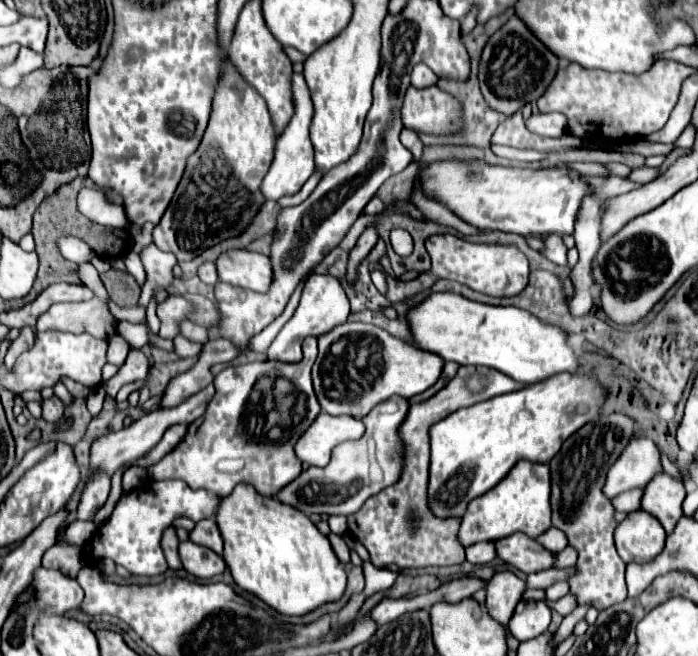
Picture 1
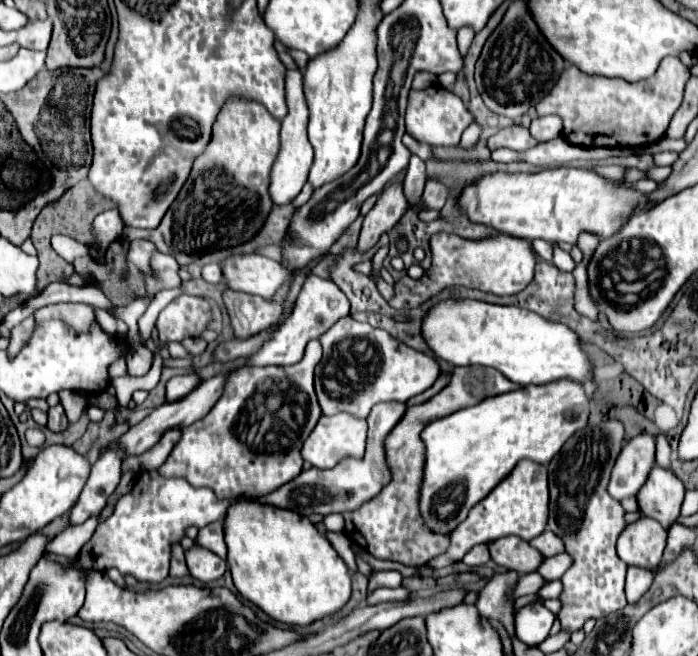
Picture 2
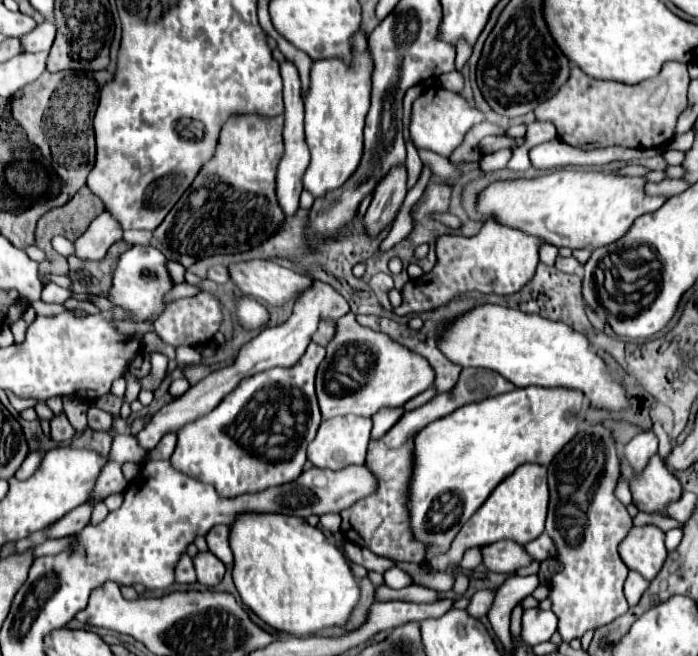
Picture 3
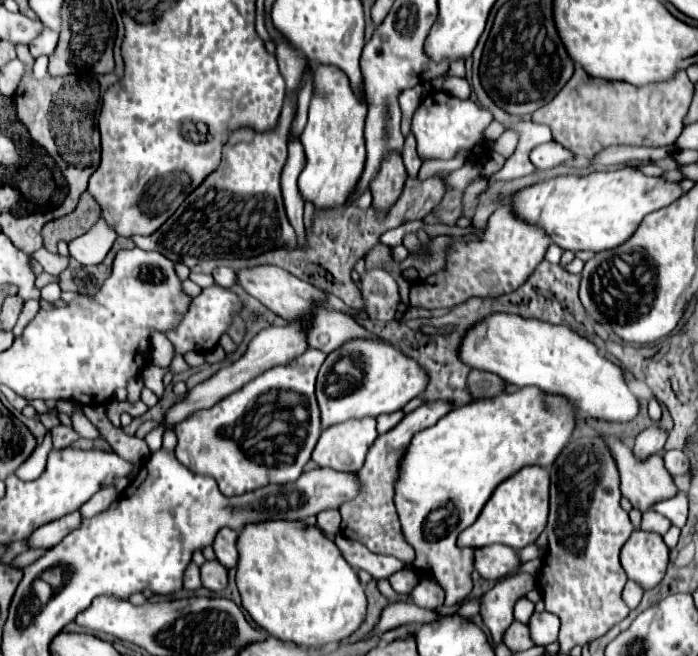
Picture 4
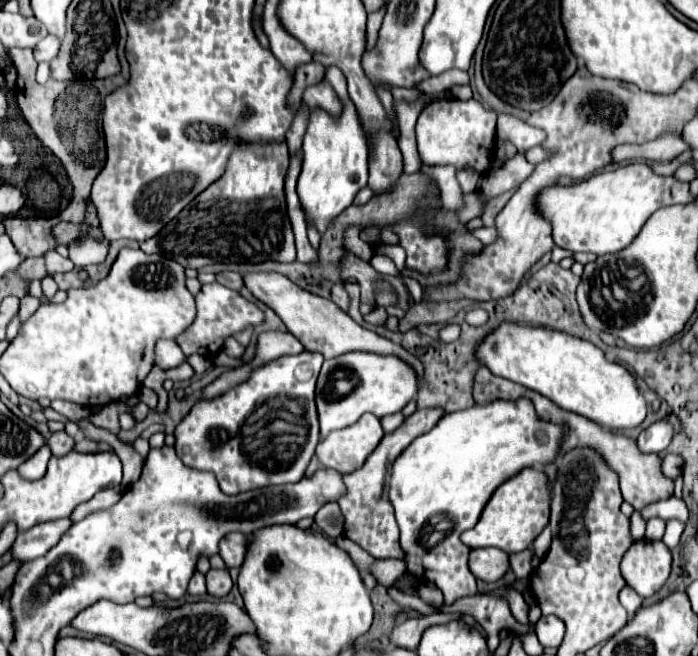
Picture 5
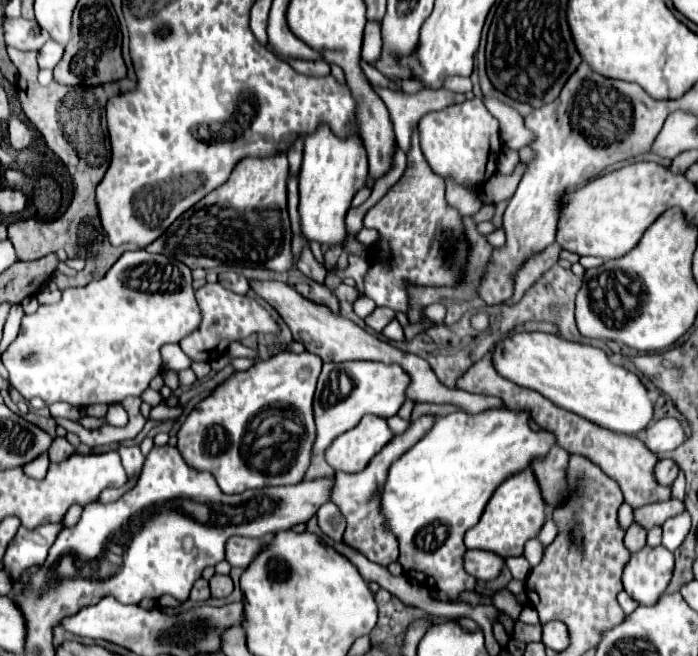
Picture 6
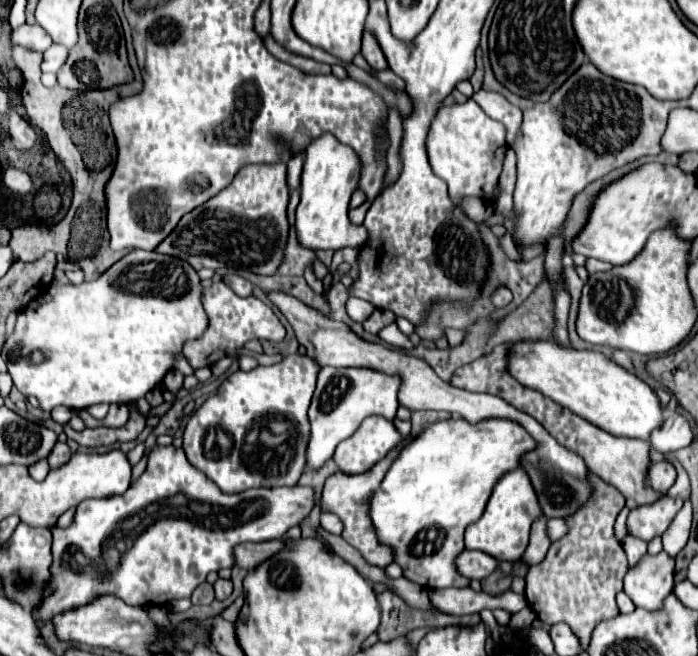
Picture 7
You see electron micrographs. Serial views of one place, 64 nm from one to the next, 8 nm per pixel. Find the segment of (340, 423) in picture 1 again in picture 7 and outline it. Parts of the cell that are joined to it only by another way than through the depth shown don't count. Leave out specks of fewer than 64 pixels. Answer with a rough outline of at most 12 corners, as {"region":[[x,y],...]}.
{"region":[[382,416],[336,446],[332,460],[346,474],[362,474],[402,436]]}

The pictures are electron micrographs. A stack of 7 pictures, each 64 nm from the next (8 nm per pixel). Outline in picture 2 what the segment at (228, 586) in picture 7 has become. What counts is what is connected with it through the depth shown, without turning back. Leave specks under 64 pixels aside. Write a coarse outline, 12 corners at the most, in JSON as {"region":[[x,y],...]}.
{"region":[[202,546],[184,552],[190,574],[218,580],[226,562]]}

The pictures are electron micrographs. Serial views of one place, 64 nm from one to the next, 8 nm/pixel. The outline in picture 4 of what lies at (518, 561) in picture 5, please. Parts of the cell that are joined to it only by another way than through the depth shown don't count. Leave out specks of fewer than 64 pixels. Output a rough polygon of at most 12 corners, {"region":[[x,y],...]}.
{"region":[[536,544],[520,550],[522,564],[542,558],[544,550]]}

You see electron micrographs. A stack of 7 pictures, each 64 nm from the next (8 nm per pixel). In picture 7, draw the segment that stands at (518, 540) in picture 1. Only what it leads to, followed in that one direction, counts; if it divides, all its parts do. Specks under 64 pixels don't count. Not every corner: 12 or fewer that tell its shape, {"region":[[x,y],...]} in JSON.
{"region":[[464,550],[456,566],[466,578],[484,580],[498,568],[498,560]]}

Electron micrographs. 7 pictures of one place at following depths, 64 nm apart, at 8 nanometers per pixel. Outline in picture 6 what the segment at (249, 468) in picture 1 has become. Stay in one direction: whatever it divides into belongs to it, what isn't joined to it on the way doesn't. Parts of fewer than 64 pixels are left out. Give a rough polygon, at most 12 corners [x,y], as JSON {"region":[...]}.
{"region":[[322,360],[234,372],[178,430],[226,494],[298,484]]}

